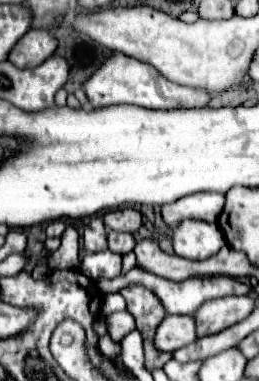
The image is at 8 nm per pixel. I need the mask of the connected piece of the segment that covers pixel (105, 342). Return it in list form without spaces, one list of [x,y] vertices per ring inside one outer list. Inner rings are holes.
[[[109,334],[101,336],[101,340],[99,340],[99,350],[101,350],[103,356],[107,356],[107,358],[111,358],[111,360],[121,358],[121,344],[113,342]]]

